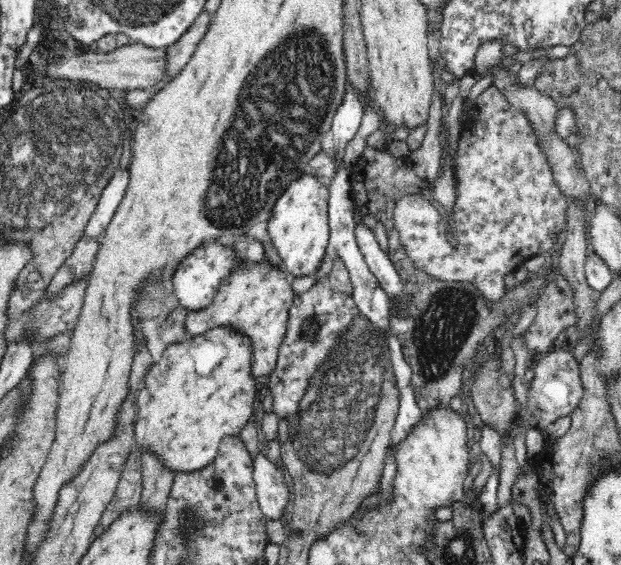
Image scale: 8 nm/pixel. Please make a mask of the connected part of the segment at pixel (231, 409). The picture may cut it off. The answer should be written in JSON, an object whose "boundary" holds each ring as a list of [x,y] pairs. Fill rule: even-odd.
{"boundary":[[[221,326],[191,336],[181,343],[168,345],[159,361],[148,369],[137,394],[139,412],[134,423],[136,448],[143,447],[153,453],[174,473],[191,473],[211,465],[216,459],[221,439],[225,435],[239,436],[253,415],[255,393],[262,382],[253,377],[251,357],[251,338]]]}

